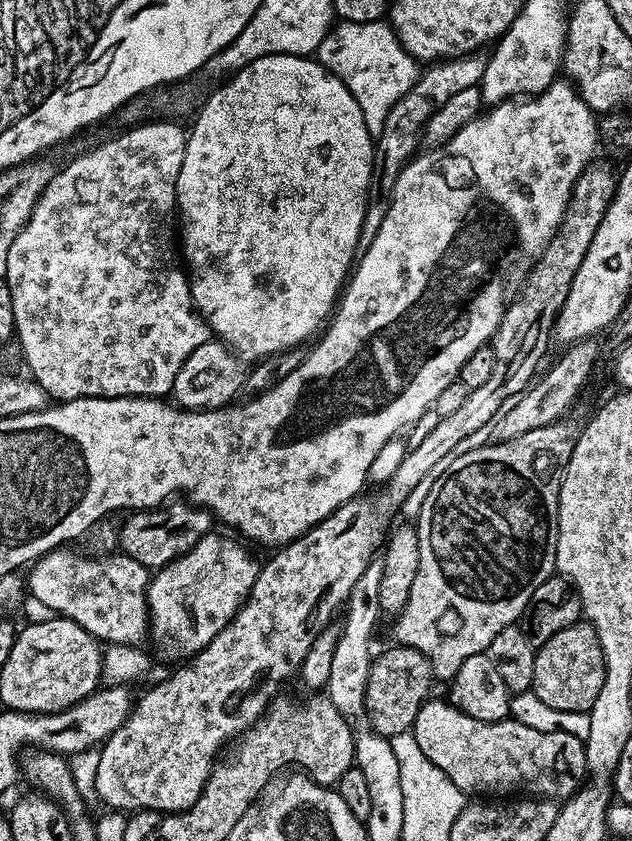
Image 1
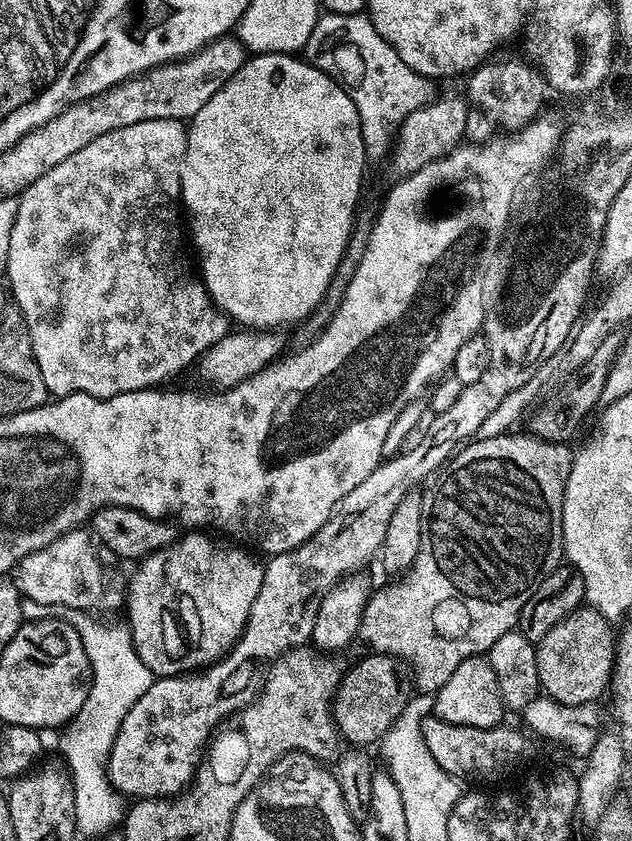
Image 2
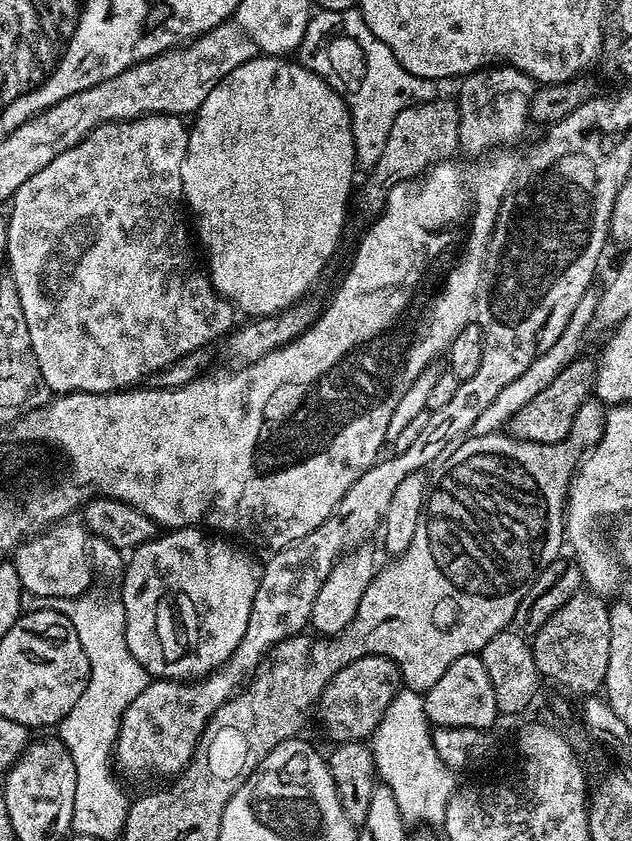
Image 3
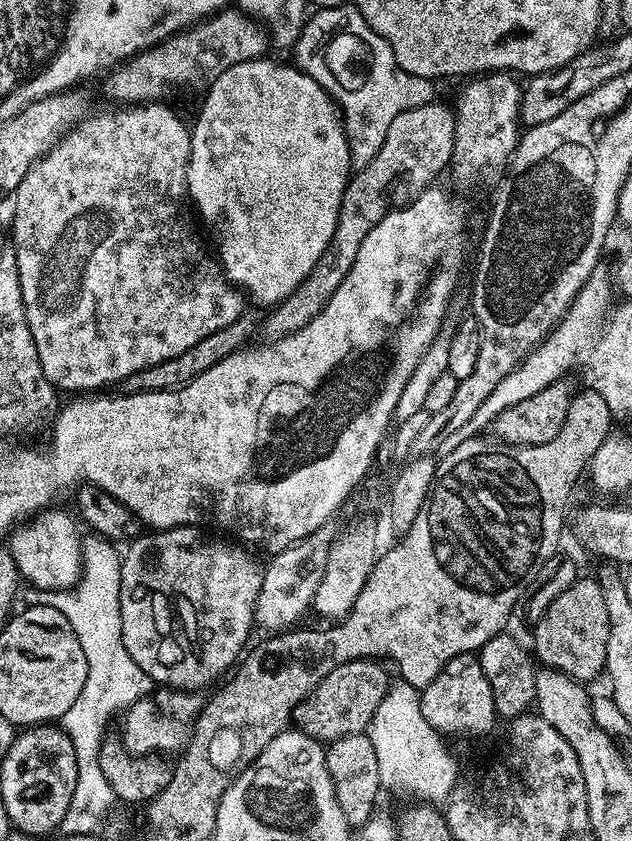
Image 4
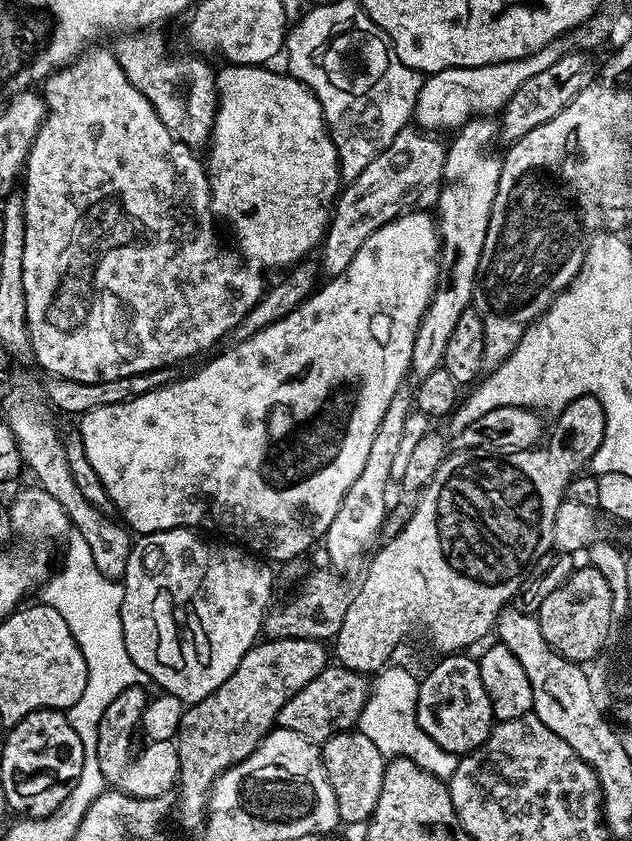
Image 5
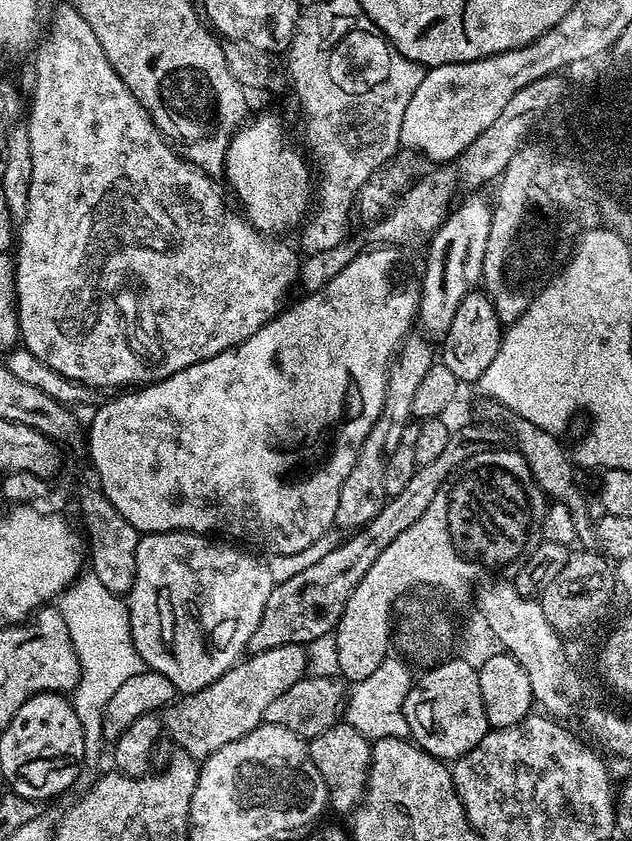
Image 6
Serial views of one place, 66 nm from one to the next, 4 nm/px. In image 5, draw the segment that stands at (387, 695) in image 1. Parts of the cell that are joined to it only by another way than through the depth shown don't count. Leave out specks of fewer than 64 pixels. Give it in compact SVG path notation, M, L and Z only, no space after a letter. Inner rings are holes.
M326 666L298 694L294 694L282 706L282 710L276 719L279 727L286 730L294 730L294 734L302 734L311 744L323 745L337 732L347 732L355 729L360 723L360 715L368 701L370 680L365 673L355 672L343 666Z

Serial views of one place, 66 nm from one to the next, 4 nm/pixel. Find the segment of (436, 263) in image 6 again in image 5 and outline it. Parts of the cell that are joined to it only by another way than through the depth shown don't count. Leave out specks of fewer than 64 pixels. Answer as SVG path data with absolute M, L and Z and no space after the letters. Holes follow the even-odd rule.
M473 118L468 120L455 133L456 138L447 145L446 162L444 163L443 184L440 192L440 273L436 279L436 289L432 295L430 306L420 323L420 329L414 340L411 375L422 381L428 374L434 374L444 363L446 342L450 342L450 334L458 318L473 307L472 292L476 288L476 275L482 258L482 246L486 246L486 230L490 226L490 214L494 210L494 198L498 194L502 156L495 152L496 136L498 140L498 124L492 118Z

